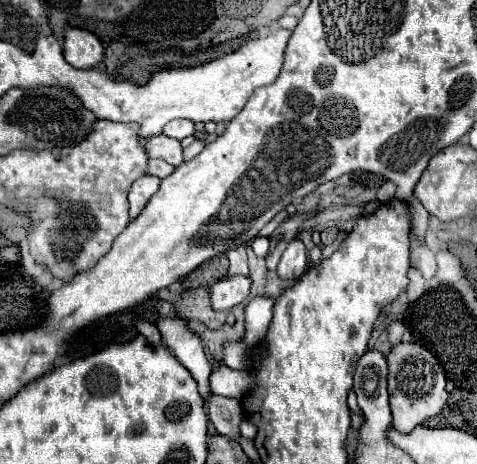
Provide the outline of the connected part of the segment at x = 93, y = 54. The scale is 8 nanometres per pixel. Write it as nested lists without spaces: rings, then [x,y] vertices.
[[[68,28],[64,56],[74,68],[94,68],[104,62],[104,46],[92,32],[82,28]]]

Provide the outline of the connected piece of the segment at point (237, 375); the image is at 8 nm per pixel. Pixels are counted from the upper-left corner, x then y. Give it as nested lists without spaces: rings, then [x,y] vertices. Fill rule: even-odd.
[[[220,366],[214,376],[210,376],[210,390],[220,396],[242,398],[252,386],[252,376],[246,370],[232,370],[228,366]]]

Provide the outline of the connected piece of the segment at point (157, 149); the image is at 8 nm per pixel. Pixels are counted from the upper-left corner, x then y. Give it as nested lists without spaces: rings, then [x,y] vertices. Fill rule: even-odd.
[[[164,134],[148,138],[146,140],[146,152],[148,152],[148,158],[162,158],[172,166],[180,166],[184,162],[180,140],[168,138]]]

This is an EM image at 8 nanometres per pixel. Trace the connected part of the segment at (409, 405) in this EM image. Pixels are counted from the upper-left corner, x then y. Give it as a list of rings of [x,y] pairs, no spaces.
[[[400,342],[392,348],[388,358],[388,392],[390,392],[390,408],[392,408],[392,426],[398,432],[410,432],[418,424],[428,418],[440,414],[446,406],[446,374],[440,366],[438,358],[418,342]]]

